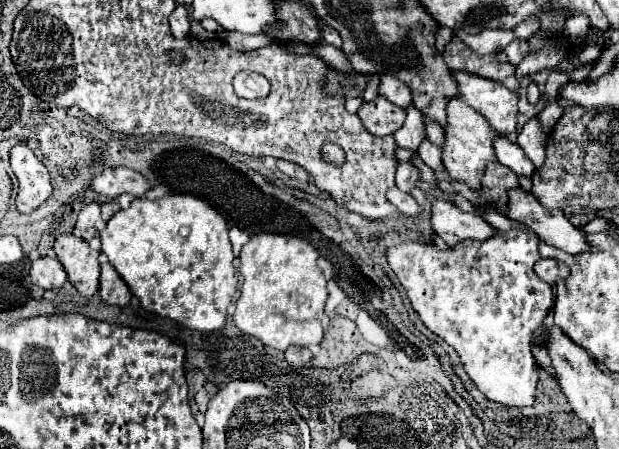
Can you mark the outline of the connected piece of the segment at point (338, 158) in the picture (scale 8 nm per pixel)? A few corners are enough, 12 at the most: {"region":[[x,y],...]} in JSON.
{"region":[[323,144],[323,160],[345,164],[345,152],[337,144]]}

